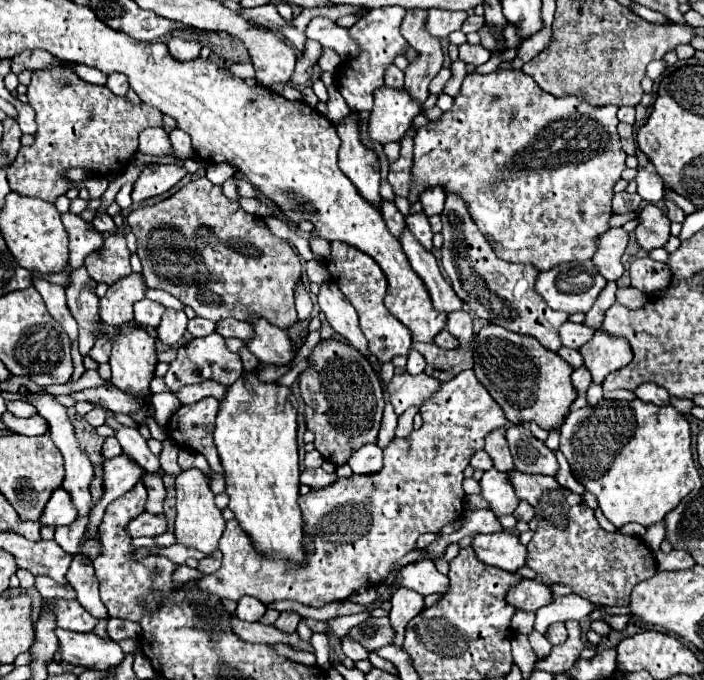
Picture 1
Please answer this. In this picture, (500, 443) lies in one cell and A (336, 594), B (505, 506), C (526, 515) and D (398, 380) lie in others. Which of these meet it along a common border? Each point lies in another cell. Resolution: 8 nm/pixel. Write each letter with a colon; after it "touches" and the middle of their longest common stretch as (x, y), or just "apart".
A: touches (489, 433)
B: touches (500, 470)
C: apart
D: apart

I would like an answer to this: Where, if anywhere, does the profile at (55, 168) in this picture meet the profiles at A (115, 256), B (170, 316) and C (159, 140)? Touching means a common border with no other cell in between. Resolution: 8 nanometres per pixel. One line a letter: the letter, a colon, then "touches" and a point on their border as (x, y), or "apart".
A: apart
B: apart
C: touches (145, 129)

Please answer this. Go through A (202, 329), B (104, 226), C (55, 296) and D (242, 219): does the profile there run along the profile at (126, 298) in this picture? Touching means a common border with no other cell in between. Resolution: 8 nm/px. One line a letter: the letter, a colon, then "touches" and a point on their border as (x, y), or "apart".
A: apart
B: apart
C: apart
D: touches (144, 279)

